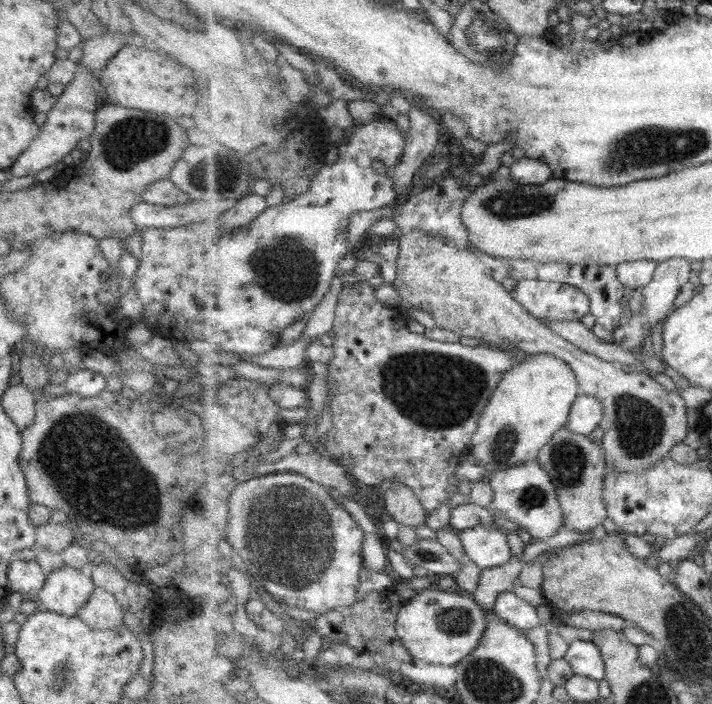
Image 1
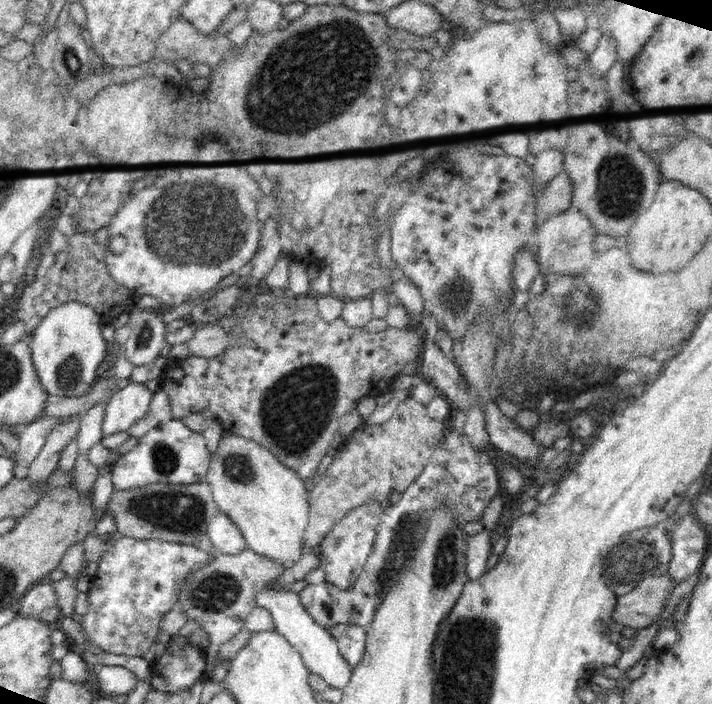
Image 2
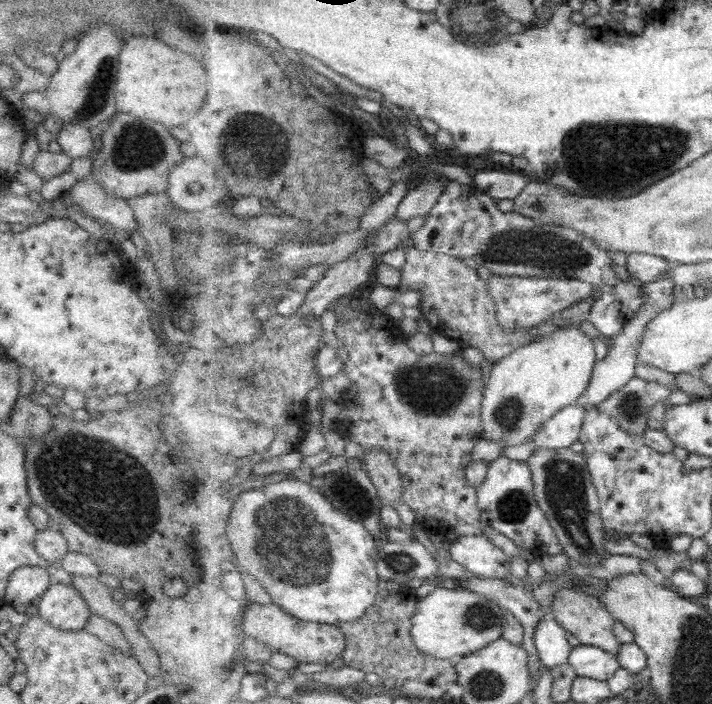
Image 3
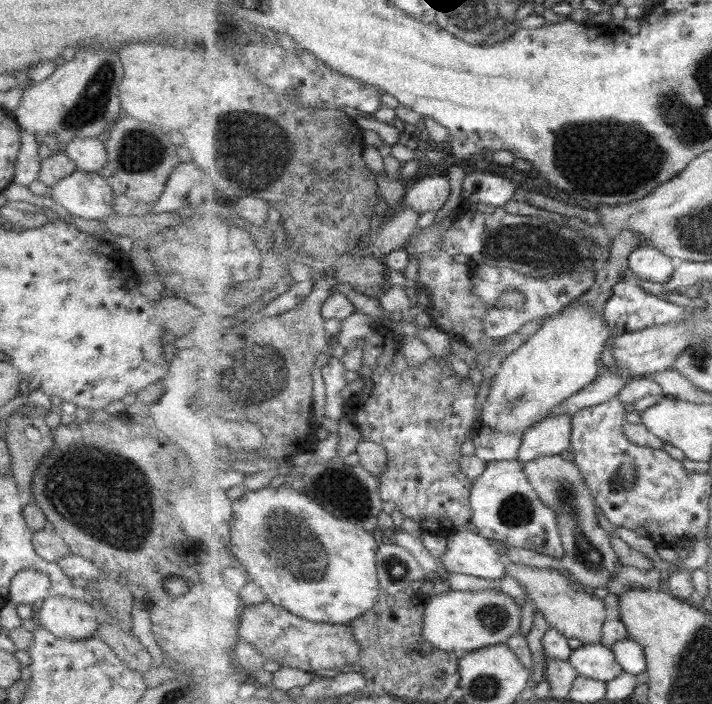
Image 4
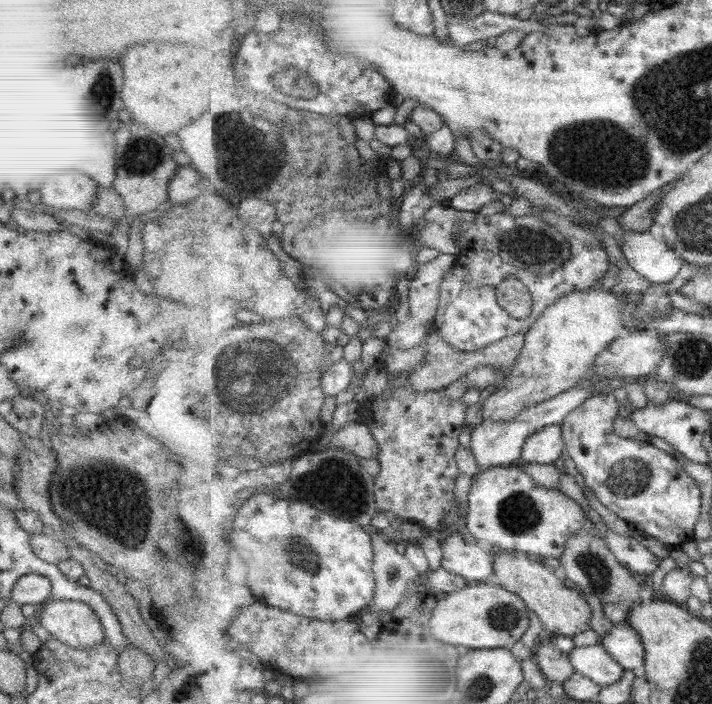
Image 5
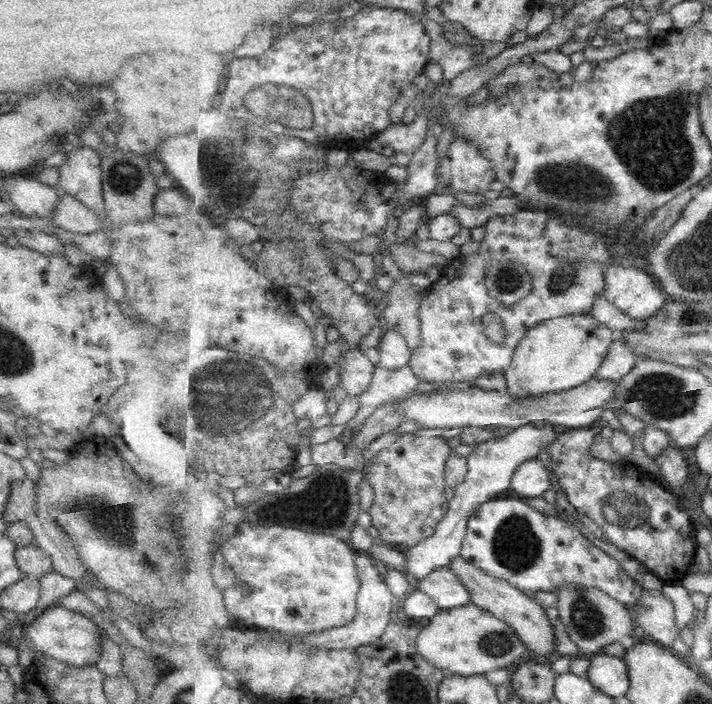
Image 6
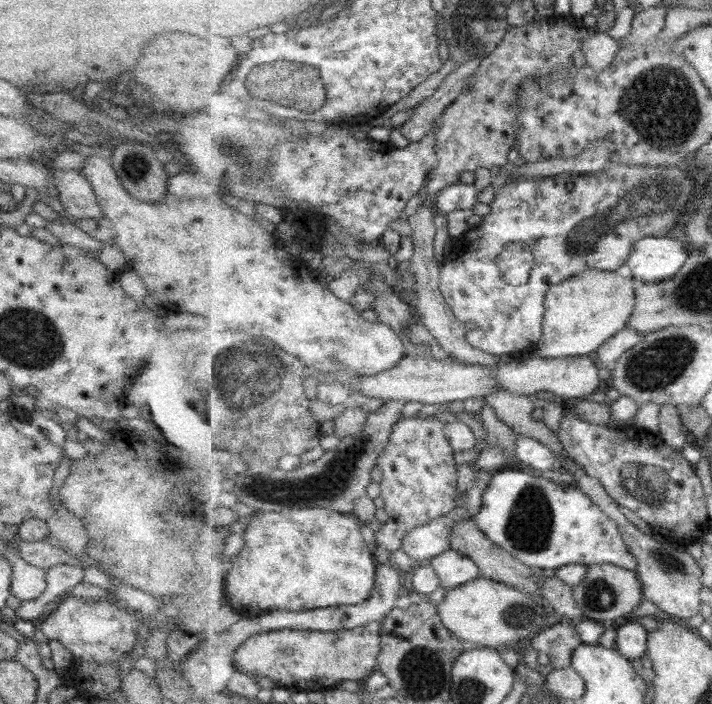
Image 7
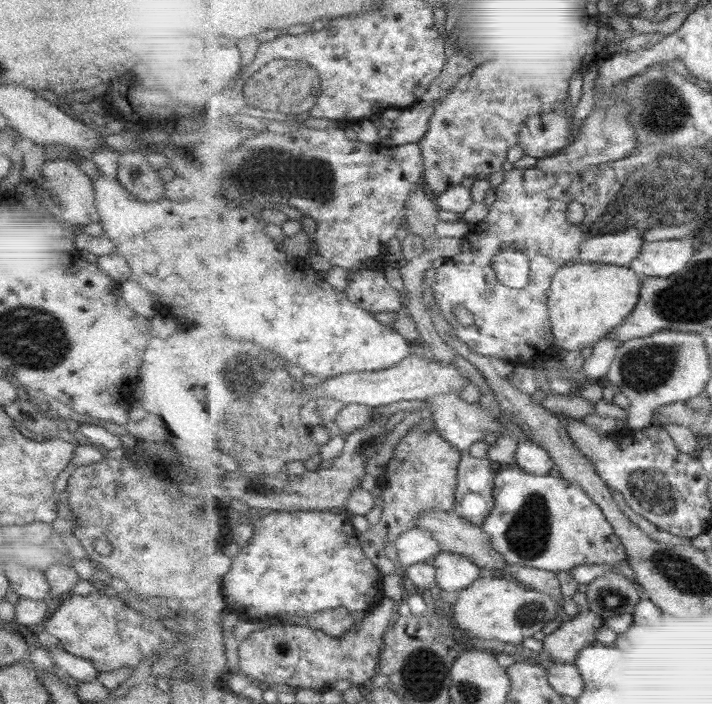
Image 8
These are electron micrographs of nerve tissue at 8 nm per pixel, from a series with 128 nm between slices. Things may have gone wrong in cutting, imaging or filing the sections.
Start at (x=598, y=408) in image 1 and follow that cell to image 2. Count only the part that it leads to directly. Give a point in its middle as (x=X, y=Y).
(x=225, y=540)

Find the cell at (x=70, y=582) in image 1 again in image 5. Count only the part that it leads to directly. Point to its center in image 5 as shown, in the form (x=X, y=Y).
(x=71, y=622)

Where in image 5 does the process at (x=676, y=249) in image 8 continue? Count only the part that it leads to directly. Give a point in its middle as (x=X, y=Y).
(x=652, y=258)

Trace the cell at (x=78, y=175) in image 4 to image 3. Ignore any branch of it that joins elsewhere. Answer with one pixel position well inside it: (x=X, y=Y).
(x=114, y=211)

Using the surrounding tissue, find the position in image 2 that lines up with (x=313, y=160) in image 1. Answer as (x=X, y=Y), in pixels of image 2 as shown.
(x=551, y=358)

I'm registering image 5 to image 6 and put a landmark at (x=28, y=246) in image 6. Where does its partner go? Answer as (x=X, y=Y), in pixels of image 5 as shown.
(x=45, y=233)

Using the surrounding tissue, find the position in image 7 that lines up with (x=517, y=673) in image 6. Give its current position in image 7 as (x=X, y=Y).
(x=532, y=645)

